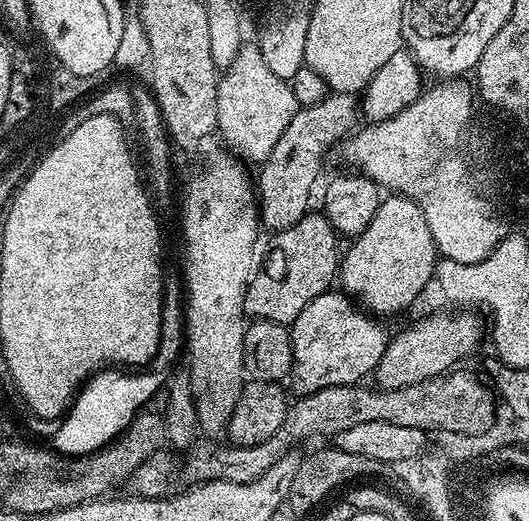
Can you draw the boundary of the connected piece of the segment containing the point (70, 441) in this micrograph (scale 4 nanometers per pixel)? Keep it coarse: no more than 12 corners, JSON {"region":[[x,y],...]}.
{"region":[[102,370],[61,419],[53,447],[78,458],[112,442],[169,381]]}

